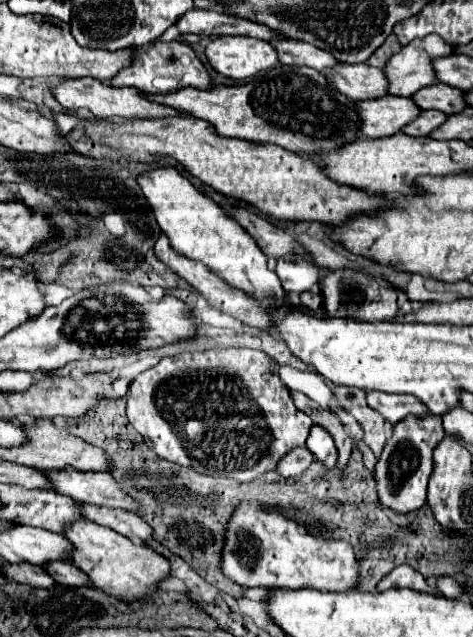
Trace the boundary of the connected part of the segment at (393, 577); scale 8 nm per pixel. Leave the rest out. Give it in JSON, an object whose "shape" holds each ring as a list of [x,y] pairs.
{"shape":[[[397,565],[393,571],[389,571],[377,585],[377,591],[395,589],[395,587],[409,587],[413,591],[429,591],[435,593],[435,587],[425,583],[425,577],[415,571],[411,565]]]}

